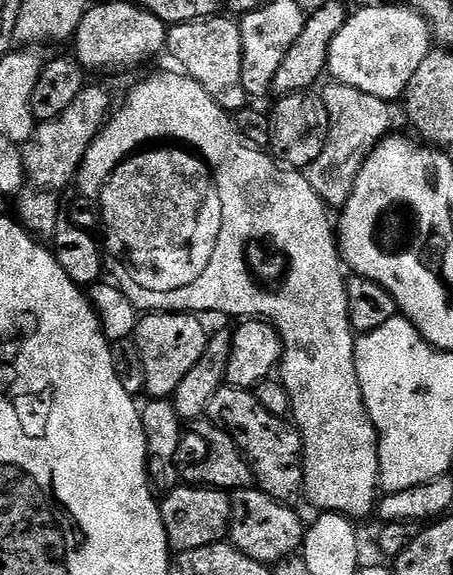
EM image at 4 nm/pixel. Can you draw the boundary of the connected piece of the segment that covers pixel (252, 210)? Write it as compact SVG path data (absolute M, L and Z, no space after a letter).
M155 72L152 76L144 78L140 84L135 84L131 88L131 93L127 96L127 101L123 105L116 107L112 111L108 121L103 125L103 129L95 136L87 152L83 155L83 160L79 163L79 168L75 171L73 181L74 187L79 187L79 192L83 196L98 197L99 192L105 186L105 182L113 174L113 170L127 159L136 150L142 149L150 140L180 140L180 145L194 150L202 159L206 160L208 165L213 169L215 177L215 189L219 191L221 198L221 234L217 238L217 246L213 250L213 258L209 266L198 278L189 286L178 288L176 292L152 292L151 308L156 312L186 312L188 314L204 314L203 312L220 312L223 316L239 316L238 318L258 318L268 320L272 326L279 332L279 337L283 343L283 359L279 361L277 369L278 379L281 381L283 389L287 392L289 401L289 412L293 417L293 423L303 435L303 486L302 491L307 492L307 496L316 504L317 509L323 512L337 512L348 518L355 516L367 516L376 511L377 497L381 492L379 482L379 435L375 429L375 423L371 421L369 410L365 406L365 398L361 394L361 382L357 374L355 365L355 341L356 333L349 322L349 312L347 310L347 281L348 277L343 276L345 273L345 264L341 259L341 253L337 243L337 232L333 227L333 220L327 217L329 208L324 204L307 181L306 175L302 171L292 170L279 163L274 156L258 147L252 146L240 136L239 131L235 129L232 117L226 112L221 105L209 95L206 90L194 80L192 76L175 72Z

